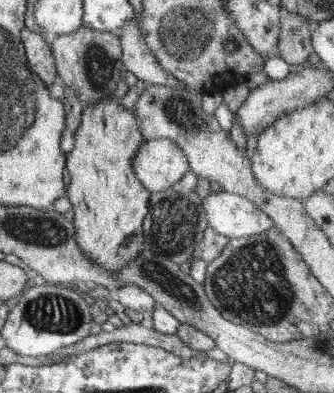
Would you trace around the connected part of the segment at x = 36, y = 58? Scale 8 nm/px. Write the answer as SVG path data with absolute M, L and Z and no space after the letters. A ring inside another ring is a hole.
M26 28L20 30L23 49L30 68L48 86L59 80L50 45L45 36L36 34Z

